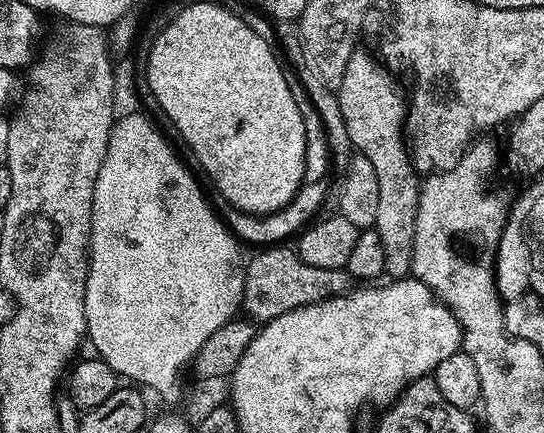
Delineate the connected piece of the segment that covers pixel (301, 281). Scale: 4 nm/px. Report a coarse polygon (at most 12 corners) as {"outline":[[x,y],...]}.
{"outline":[[264,248],[244,272],[242,310],[263,324],[353,289],[347,269]]}

